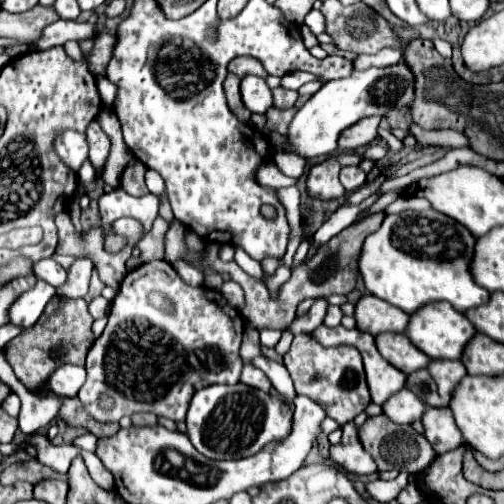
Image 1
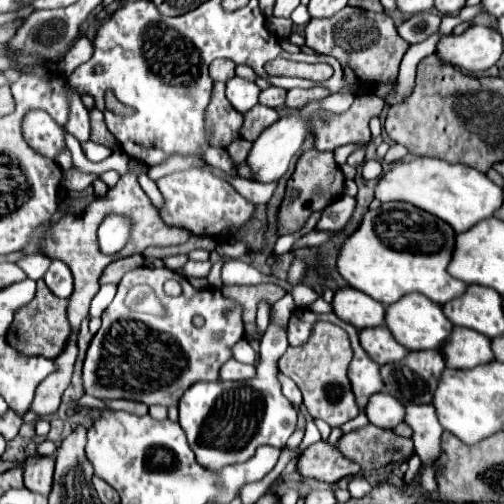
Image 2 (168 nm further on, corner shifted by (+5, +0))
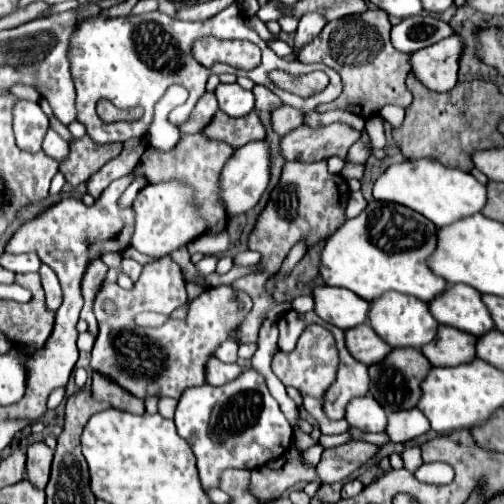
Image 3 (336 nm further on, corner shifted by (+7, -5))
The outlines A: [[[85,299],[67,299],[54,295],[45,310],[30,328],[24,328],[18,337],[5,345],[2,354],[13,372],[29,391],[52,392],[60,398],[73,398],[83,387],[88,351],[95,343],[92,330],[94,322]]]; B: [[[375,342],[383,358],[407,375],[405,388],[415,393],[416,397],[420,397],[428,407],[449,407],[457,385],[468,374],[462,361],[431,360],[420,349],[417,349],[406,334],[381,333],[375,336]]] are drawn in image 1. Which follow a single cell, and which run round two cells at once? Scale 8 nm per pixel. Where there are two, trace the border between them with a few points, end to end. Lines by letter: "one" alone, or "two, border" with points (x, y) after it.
A: two, border (84, 366), (70, 363), (61, 364), (50, 375), (46, 389)
B: two, border (431, 360), (423, 368), (407, 375)

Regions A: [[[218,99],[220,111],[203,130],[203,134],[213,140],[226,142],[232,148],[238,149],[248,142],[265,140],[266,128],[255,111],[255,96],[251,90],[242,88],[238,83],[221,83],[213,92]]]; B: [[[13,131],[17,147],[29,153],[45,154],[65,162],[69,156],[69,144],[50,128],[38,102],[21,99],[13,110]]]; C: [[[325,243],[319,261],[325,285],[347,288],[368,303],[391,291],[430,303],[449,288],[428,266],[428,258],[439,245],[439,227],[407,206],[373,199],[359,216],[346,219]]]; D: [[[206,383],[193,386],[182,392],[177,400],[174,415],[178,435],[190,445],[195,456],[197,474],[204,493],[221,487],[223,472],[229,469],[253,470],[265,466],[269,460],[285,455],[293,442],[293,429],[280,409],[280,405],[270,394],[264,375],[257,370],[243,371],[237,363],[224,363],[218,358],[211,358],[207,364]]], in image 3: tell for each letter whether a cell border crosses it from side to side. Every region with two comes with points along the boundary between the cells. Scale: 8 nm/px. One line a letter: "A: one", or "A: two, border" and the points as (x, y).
A: two, border (220, 111), (224, 111), (233, 117), (240, 117), (250, 111), (254, 111)
B: two, border (49, 127), (41, 143), (42, 153)
C: one
D: two, border (243, 371), (234, 379), (222, 385), (207, 384)

